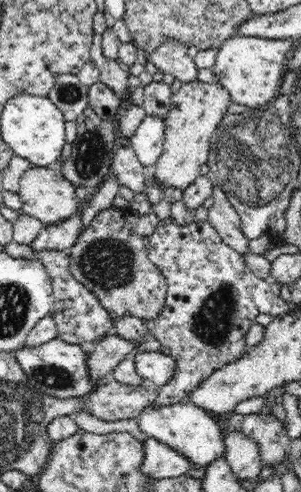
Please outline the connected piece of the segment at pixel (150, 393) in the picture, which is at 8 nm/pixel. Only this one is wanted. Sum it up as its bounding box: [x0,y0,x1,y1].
[81,380,159,419]

